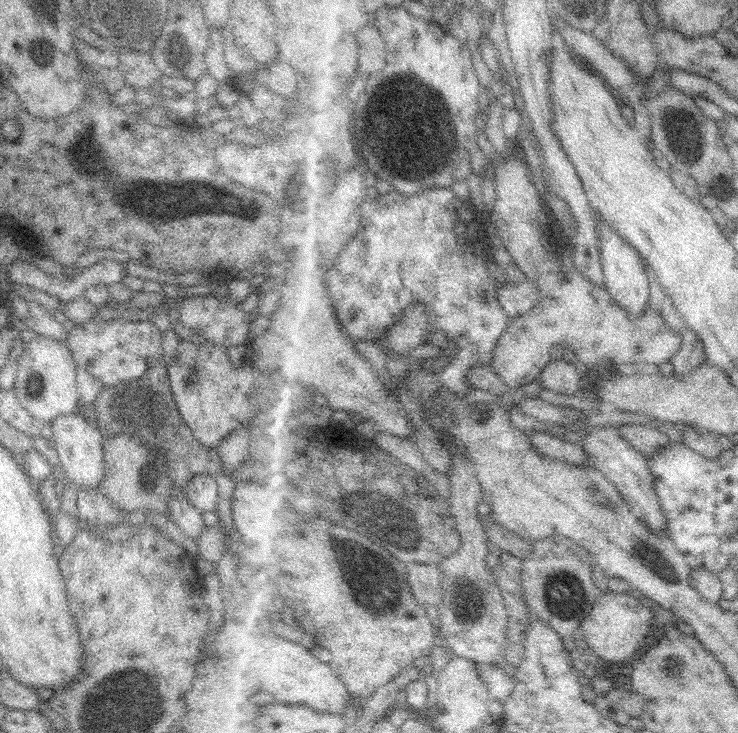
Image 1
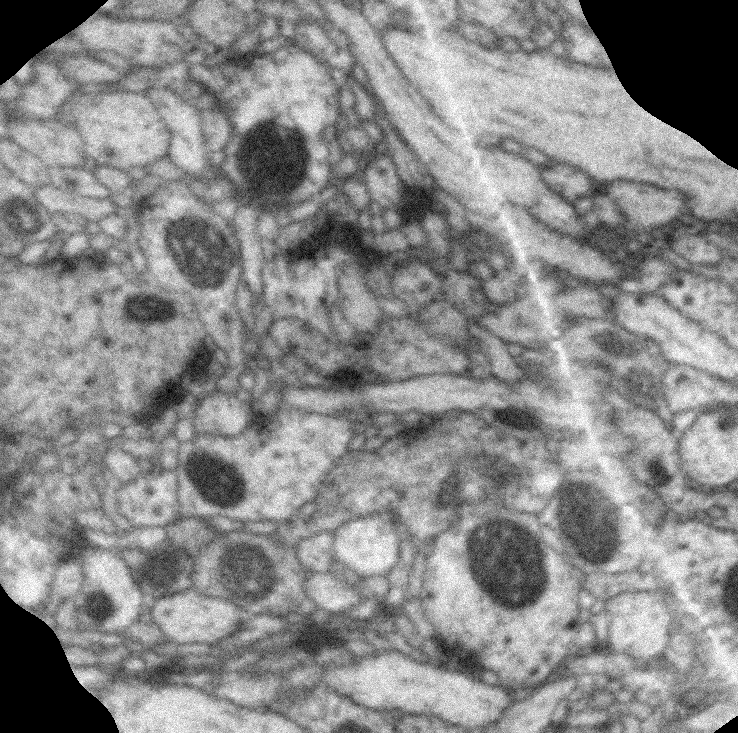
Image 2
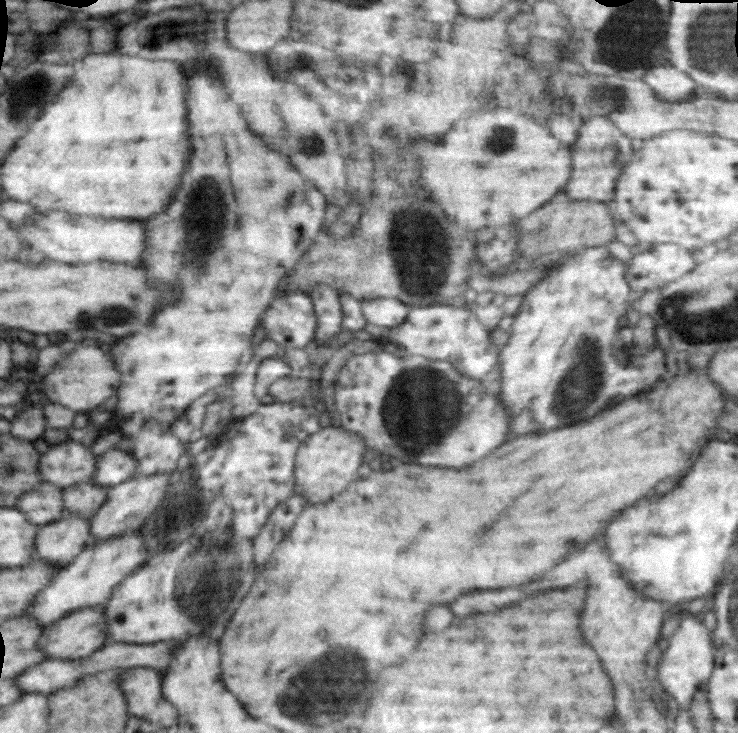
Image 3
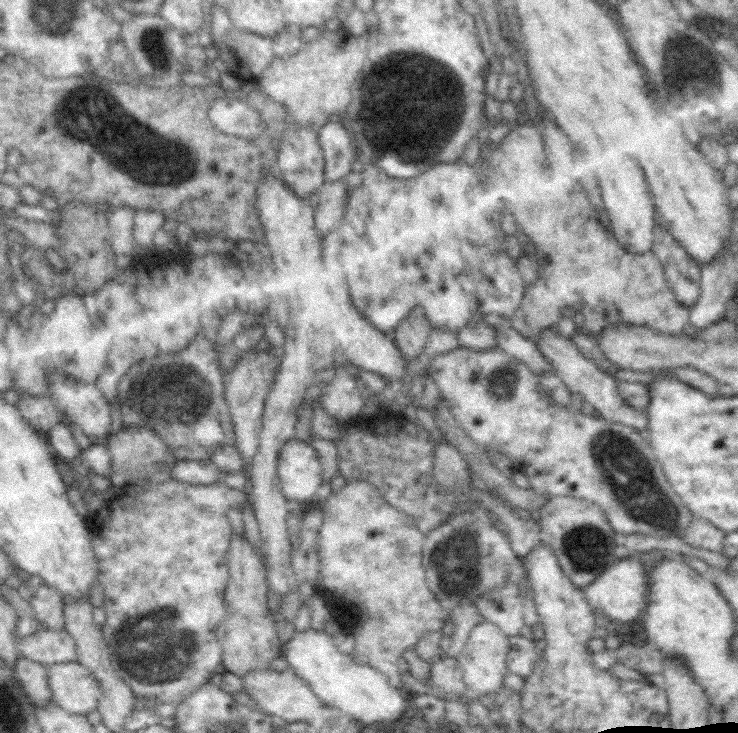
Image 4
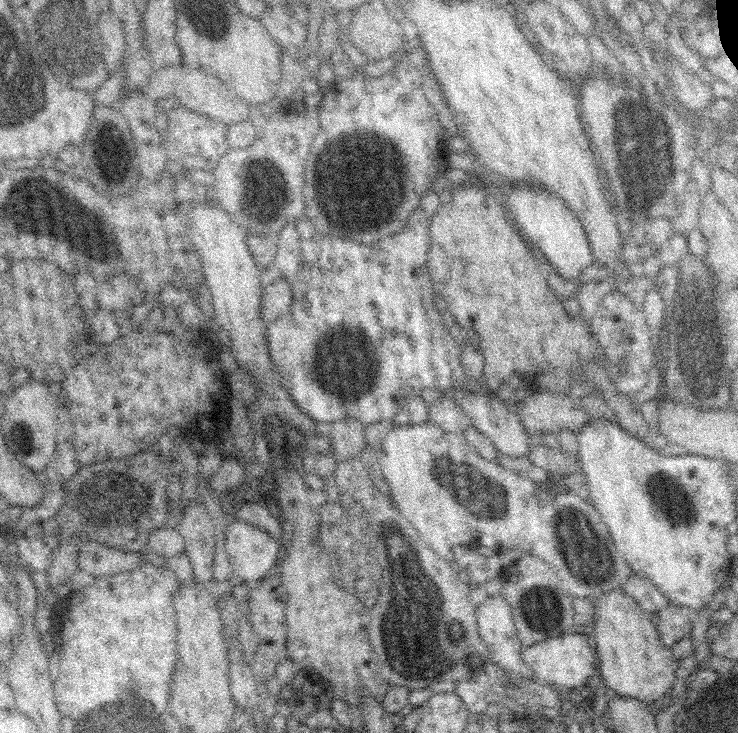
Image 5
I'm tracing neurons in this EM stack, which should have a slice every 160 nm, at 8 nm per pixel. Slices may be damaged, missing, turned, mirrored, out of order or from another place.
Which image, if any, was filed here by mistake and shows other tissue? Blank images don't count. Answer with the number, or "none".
3

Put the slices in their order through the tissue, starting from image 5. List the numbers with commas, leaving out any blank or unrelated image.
5, 4, 1, 2

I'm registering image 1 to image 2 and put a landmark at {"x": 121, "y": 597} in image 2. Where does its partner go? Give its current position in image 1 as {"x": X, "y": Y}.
{"x": 41, "y": 396}

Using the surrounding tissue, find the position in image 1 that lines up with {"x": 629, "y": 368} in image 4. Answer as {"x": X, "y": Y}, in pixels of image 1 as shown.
{"x": 615, "y": 415}

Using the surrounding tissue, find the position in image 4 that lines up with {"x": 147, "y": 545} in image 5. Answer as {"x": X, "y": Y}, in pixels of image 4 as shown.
{"x": 199, "y": 463}

